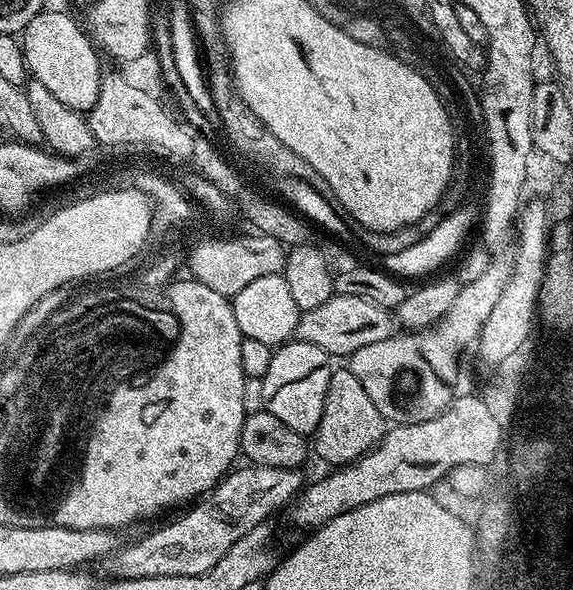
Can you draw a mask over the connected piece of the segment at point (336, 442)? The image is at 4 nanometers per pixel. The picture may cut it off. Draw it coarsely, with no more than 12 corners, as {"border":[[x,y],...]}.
{"border":[[348,367],[328,379],[313,456],[350,465],[386,418]]}

